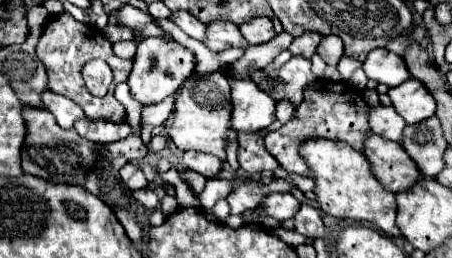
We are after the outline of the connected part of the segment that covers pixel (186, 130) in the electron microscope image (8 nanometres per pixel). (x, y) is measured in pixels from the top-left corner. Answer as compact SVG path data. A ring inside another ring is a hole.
M212 72L208 76L186 80L178 98L176 98L176 118L170 128L170 138L180 150L196 150L214 154L220 160L226 160L226 132L230 130L230 82L220 72Z

